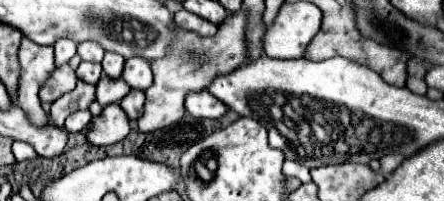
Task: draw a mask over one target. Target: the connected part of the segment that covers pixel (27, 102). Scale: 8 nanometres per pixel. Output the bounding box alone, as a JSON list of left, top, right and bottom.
[18,37,54,125]

